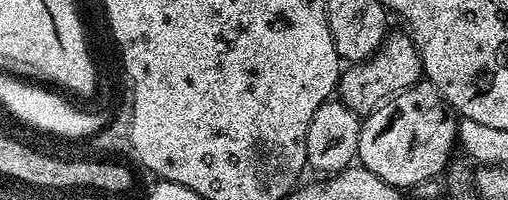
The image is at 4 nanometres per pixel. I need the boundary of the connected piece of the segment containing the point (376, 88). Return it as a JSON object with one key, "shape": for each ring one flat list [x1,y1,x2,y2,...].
{"shape":[[405,31,391,32,370,60,351,64,341,70,337,92,352,112,365,115,378,108,383,101,389,101,391,97,405,91,409,85,418,84,422,76,422,60,414,40]]}

